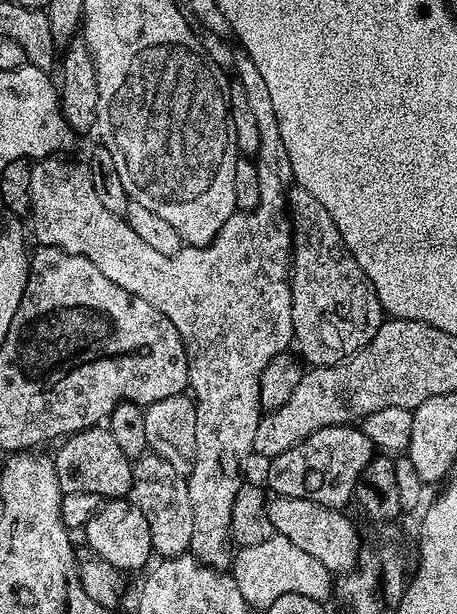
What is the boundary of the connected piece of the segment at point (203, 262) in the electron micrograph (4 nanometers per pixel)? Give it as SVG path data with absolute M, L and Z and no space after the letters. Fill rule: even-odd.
M245 51L235 52L233 72L238 73L237 84L242 85L248 95L248 107L252 107L256 128L260 131L258 152L252 158L256 179L260 183L260 201L255 209L235 211L207 245L186 245L170 257L160 255L160 251L148 247L148 243L144 243L144 239L132 231L125 219L108 211L100 203L93 187L89 164L65 161L62 155L43 157L31 164L28 212L38 245L51 245L96 263L96 267L100 267L100 271L104 271L112 283L156 307L156 311L163 313L172 327L176 327L186 352L190 376L188 389L198 407L196 463L186 477L192 512L192 538L188 551L196 560L218 572L229 570L233 564L234 544L230 535L232 506L244 483L242 468L254 453L256 427L260 420L261 373L274 356L287 352L294 340L290 290L294 235L288 212L288 190L294 181L292 163L288 159L288 150L284 148L284 139L280 139L280 123L276 123L271 95L256 63L252 63Z

